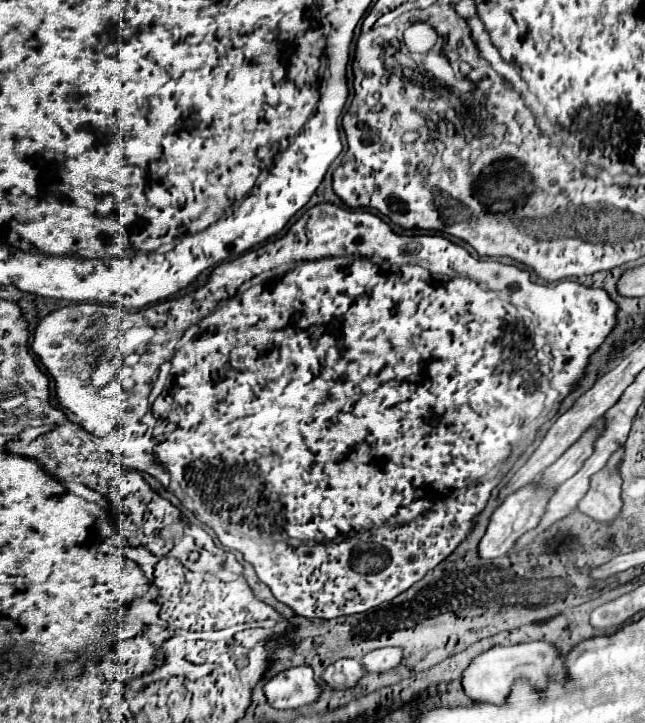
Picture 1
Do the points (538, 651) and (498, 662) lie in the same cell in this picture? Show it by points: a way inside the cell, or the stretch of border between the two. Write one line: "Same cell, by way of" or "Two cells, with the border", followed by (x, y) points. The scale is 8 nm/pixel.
Same cell, by way of (518, 659)

